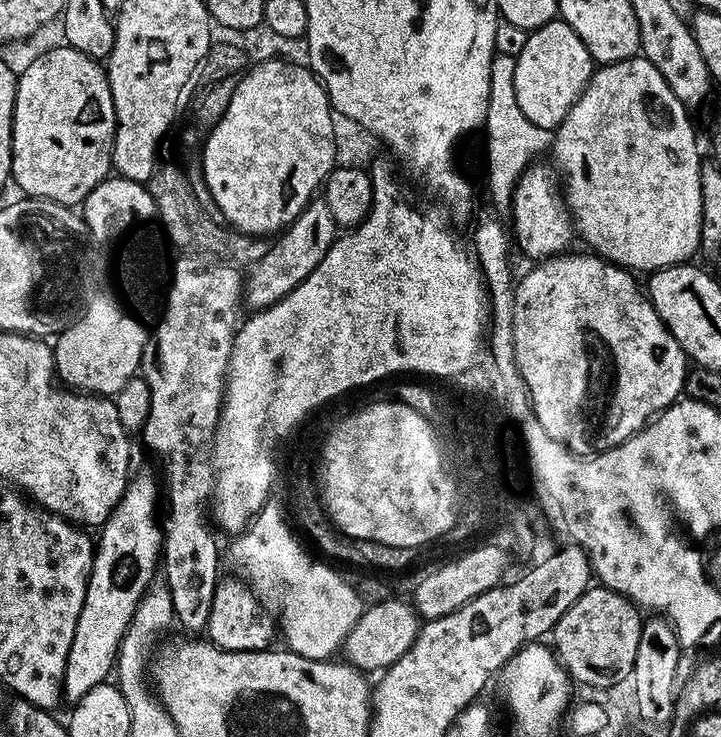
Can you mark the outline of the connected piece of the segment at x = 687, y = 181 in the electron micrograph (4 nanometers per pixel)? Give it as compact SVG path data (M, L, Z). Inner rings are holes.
M643 55L631 56L628 60L619 60L613 64L605 64L593 71L588 85L582 90L578 102L566 114L560 127L555 129L550 156L556 159L554 168L562 177L562 195L565 204L568 206L568 215L572 217L575 231L589 244L595 255L611 260L612 263L627 268L633 273L651 274L660 268L674 268L677 264L683 264L693 259L692 255L700 252L700 227L702 226L702 192L699 189L699 170L702 163L702 156L696 149L696 132L692 129L692 120L689 109L684 107L678 98L674 98L674 90L666 86L666 78L654 70L654 66L645 60Z

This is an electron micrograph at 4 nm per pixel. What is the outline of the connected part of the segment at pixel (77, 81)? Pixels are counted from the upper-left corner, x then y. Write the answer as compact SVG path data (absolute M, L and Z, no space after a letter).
M67 46L52 48L45 56L40 56L25 72L19 73L16 81L16 106L14 108L14 126L12 127L12 180L28 196L37 196L40 202L52 200L55 204L69 206L83 205L84 199L100 185L109 179L112 167L112 143L116 137L116 115L114 114L114 98L110 94L108 73L97 61L86 54Z

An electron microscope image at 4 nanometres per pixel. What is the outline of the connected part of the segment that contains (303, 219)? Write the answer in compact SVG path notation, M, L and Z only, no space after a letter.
M313 198L296 221L275 237L270 252L250 268L246 278L247 307L252 307L252 310L269 308L284 296L290 295L308 275L316 271L317 266L326 258L330 246L336 241L337 235L334 214L330 214L326 200Z

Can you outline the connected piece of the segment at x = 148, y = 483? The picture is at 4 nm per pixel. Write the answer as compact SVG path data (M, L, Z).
M138 472L129 479L124 497L104 521L99 529L100 540L98 536L94 544L86 598L74 626L74 642L70 642L64 671L62 696L72 706L90 694L94 686L105 683L113 675L120 639L128 632L137 604L153 583L152 571L155 568L157 571L162 560L162 524L158 512L156 516L156 480L148 472Z

